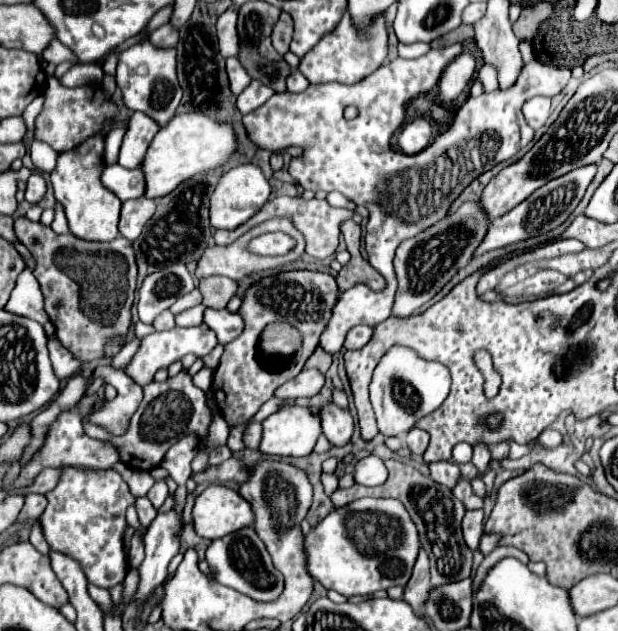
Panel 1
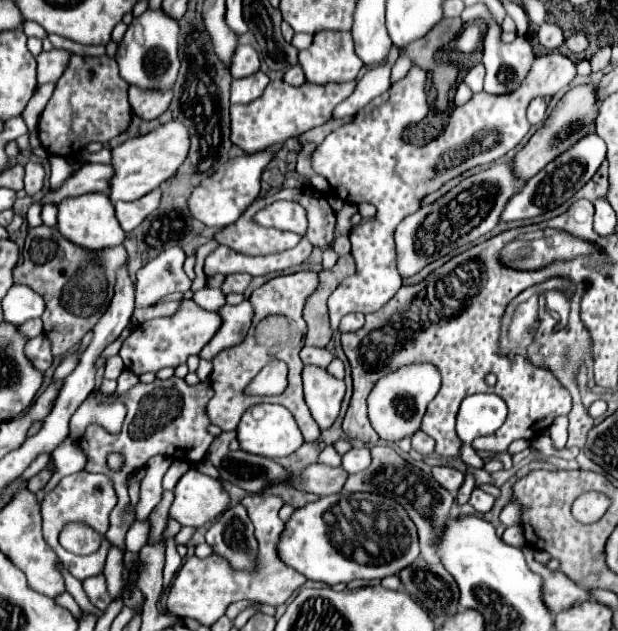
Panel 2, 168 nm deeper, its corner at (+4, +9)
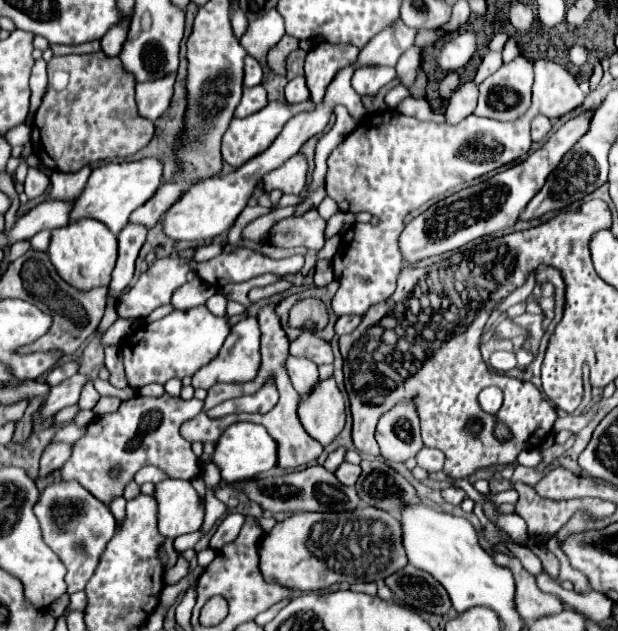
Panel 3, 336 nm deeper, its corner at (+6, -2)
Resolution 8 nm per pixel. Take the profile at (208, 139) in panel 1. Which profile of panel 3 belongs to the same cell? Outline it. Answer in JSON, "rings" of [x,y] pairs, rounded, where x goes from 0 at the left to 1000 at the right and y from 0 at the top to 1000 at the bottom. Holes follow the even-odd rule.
{"rings":[[[256,247],[230,254],[191,254],[152,266],[139,288],[139,298],[123,314],[123,330],[117,333],[117,345],[120,349],[142,342],[155,345],[168,352],[184,371],[191,371],[207,355],[207,342],[252,307],[252,301],[262,292],[262,273],[265,260]]]}

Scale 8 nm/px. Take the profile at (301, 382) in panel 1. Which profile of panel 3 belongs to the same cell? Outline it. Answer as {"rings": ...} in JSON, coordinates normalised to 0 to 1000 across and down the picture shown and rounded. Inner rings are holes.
{"rings":[[[492,526],[482,532],[482,539],[469,542],[469,561],[482,567],[498,567],[515,580],[540,574],[534,545],[515,536],[508,526]]]}

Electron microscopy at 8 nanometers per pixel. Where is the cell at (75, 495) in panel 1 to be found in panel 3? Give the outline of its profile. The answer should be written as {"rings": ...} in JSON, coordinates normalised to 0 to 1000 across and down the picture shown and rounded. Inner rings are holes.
{"rings":[[[78,767],[74,777],[65,783],[65,792],[55,802],[55,815],[65,827],[71,859],[94,878],[100,894],[107,897],[107,926],[110,926],[110,941],[120,941],[126,935],[136,935],[149,910],[155,906],[155,897],[162,891],[162,881],[172,868],[172,862],[181,856],[188,843],[188,824],[175,802],[162,799],[142,777],[129,773],[129,767]],[[123,859],[139,862],[139,875],[120,872]]]}

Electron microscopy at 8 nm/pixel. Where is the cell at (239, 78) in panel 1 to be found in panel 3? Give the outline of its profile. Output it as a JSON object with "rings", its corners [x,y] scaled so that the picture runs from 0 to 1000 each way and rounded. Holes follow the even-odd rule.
{"rings":[[[398,89],[395,95],[395,136],[414,136],[424,130],[424,105],[414,92]]]}

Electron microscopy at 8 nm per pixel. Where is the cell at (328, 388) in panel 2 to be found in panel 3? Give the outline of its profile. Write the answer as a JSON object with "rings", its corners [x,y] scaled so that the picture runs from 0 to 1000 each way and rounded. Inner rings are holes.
{"rings":[[[469,564],[466,567],[466,593],[469,593],[469,602],[472,602],[472,612],[479,615],[479,621],[492,631],[492,628],[502,628],[511,615],[511,609],[518,605],[518,596],[515,596],[515,580],[505,577],[502,571],[492,571],[492,567],[476,567]]]}

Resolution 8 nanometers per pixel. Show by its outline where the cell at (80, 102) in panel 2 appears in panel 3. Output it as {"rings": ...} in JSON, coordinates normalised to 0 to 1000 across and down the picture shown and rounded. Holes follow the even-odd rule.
{"rings":[[[168,82],[87,89],[78,98],[78,143],[52,197],[49,228],[58,250],[81,269],[126,273],[133,263],[155,254],[197,254],[220,244],[249,216],[249,197],[223,184],[217,165],[217,136],[220,130],[197,111],[197,101],[188,89],[175,92]]]}

